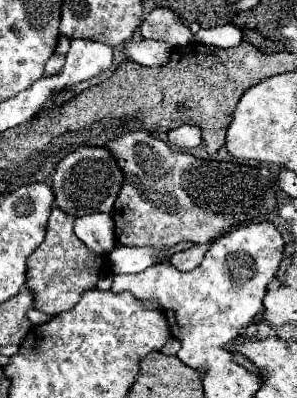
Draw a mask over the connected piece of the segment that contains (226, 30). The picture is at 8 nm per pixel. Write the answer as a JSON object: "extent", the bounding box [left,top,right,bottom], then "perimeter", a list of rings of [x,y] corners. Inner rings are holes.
{"extent":[196,25,242,47],"perimeter":[[[222,25],[222,27],[208,27],[196,33],[196,41],[214,47],[236,47],[242,41],[242,31],[236,25]]]}

